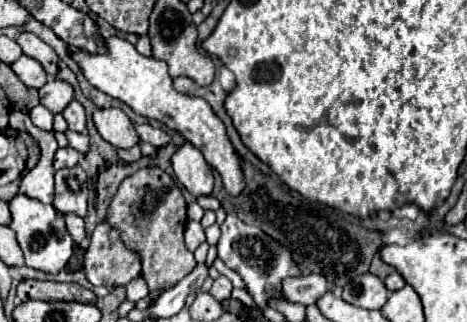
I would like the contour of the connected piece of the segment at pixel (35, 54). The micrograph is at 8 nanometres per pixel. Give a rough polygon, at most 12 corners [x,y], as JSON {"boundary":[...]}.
{"boundary":[[34,33],[16,41],[28,57],[44,67],[50,79],[58,75],[58,55]]}

